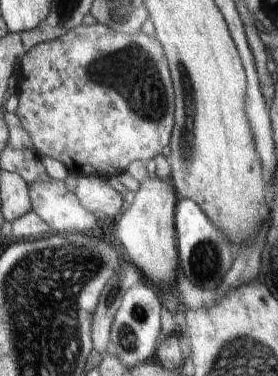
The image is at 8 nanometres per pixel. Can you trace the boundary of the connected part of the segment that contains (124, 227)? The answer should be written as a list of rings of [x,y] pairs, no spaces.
[[[151,176],[136,193],[134,202],[117,219],[117,236],[126,248],[130,260],[145,272],[145,276],[161,288],[169,288],[175,282],[177,272],[176,192],[171,181]]]

